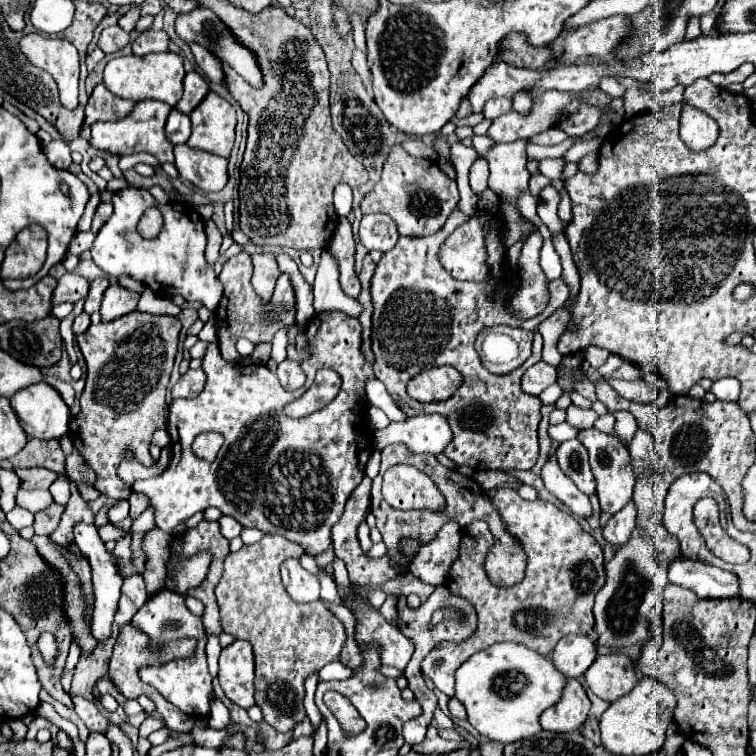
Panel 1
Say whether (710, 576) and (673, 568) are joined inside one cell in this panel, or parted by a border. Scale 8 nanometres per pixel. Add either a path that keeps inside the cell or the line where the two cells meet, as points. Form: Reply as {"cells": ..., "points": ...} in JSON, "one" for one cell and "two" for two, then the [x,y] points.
{"cells":"one","points":[[693,578]]}

